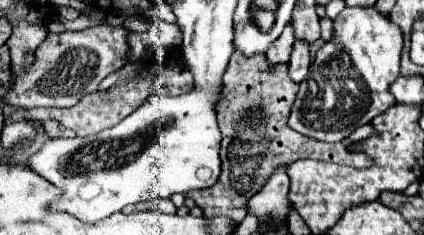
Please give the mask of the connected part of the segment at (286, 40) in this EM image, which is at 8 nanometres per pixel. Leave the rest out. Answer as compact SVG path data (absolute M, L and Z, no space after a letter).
M288 23L286 29L282 31L282 37L278 41L274 41L268 49L266 61L268 61L270 69L274 69L276 65L286 65L288 63L290 53L292 53L292 43L294 43L294 33L292 33L292 25Z

